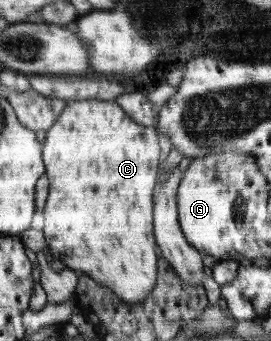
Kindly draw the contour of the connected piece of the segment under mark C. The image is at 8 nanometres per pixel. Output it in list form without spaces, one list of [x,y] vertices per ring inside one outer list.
[[[77,99],[67,103],[62,115],[45,131],[45,138],[43,157],[49,193],[42,230],[53,259],[77,273],[95,277],[95,281],[109,286],[123,301],[141,304],[158,279],[153,211],[161,149],[155,127],[139,125],[114,100]]]

